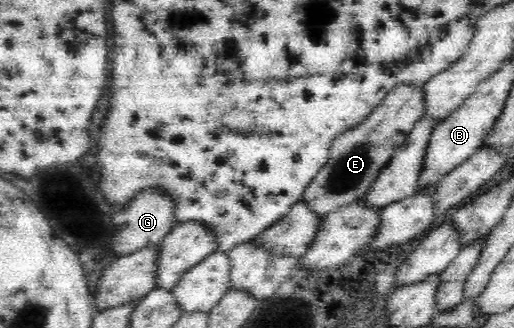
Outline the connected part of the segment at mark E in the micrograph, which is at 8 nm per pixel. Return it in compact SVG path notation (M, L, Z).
M408 84L393 86L363 124L341 132L333 140L327 164L305 189L302 202L317 216L324 217L345 204L363 199L379 172L395 154L396 148L403 144L417 121L425 116L425 109L424 84L415 88Z

